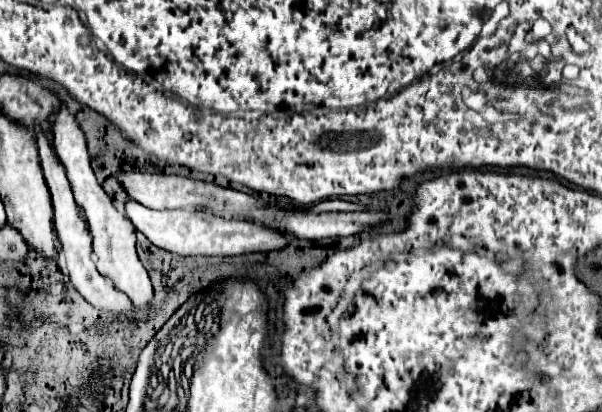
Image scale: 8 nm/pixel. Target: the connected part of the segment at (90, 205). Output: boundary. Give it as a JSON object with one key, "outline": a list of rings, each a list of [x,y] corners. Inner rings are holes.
{"outline":[[[60,104],[60,110],[50,116],[50,126],[52,126],[52,134],[54,134],[54,146],[56,146],[56,152],[64,164],[64,168],[66,168],[76,204],[84,210],[88,230],[92,234],[94,252],[98,256],[98,270],[104,276],[112,278],[114,286],[118,290],[122,290],[132,300],[132,304],[148,306],[154,298],[154,290],[152,290],[148,272],[144,270],[144,266],[136,254],[136,228],[132,226],[132,222],[126,216],[122,216],[112,206],[112,200],[98,184],[94,170],[90,166],[90,154],[86,148],[86,136],[82,132],[82,128],[78,126],[76,118],[68,112],[68,108],[64,104]]]}

